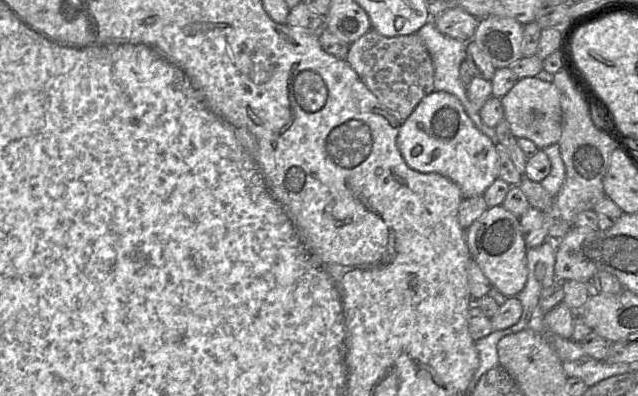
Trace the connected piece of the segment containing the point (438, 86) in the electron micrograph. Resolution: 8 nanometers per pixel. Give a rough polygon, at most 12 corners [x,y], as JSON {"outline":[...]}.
{"outline":[[433,20],[416,33],[433,63],[434,90],[456,96],[475,126],[499,143],[460,80],[466,43],[437,30]]}

